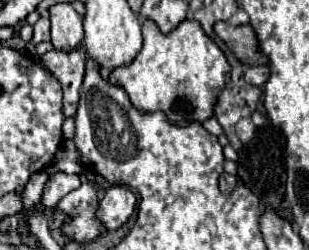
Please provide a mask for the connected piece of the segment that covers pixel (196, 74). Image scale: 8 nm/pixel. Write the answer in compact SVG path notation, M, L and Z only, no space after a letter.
M144 19L142 35L142 51L130 65L116 67L110 73L110 83L120 85L136 109L164 111L172 123L202 123L212 117L216 97L230 79L230 63L222 49L204 33L202 25L194 19L186 19L170 33L162 33L154 21Z

